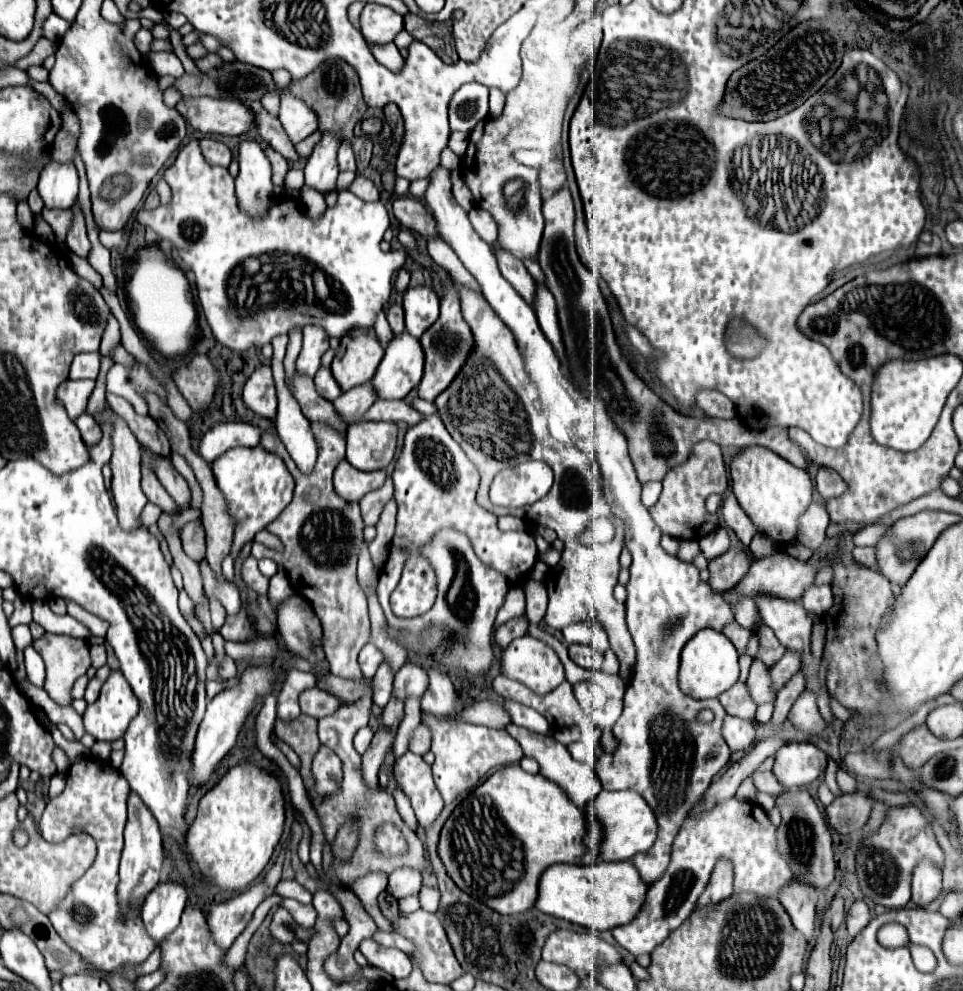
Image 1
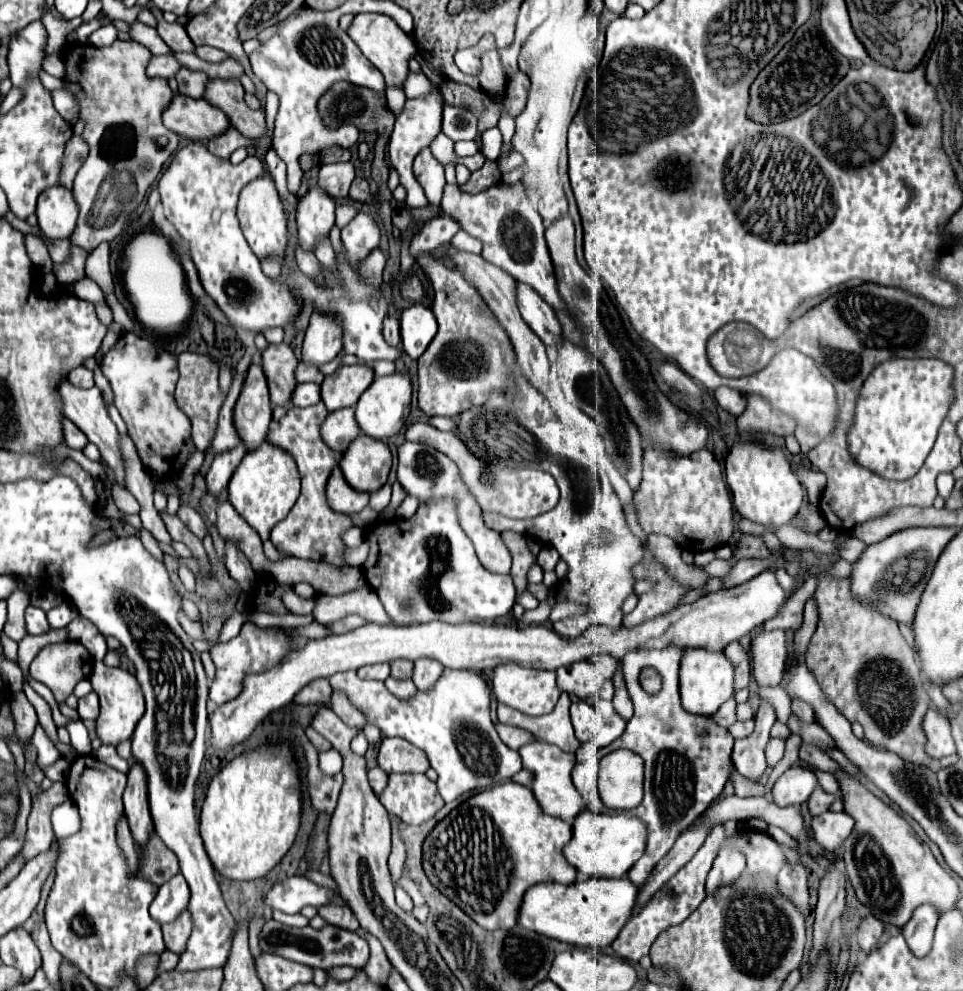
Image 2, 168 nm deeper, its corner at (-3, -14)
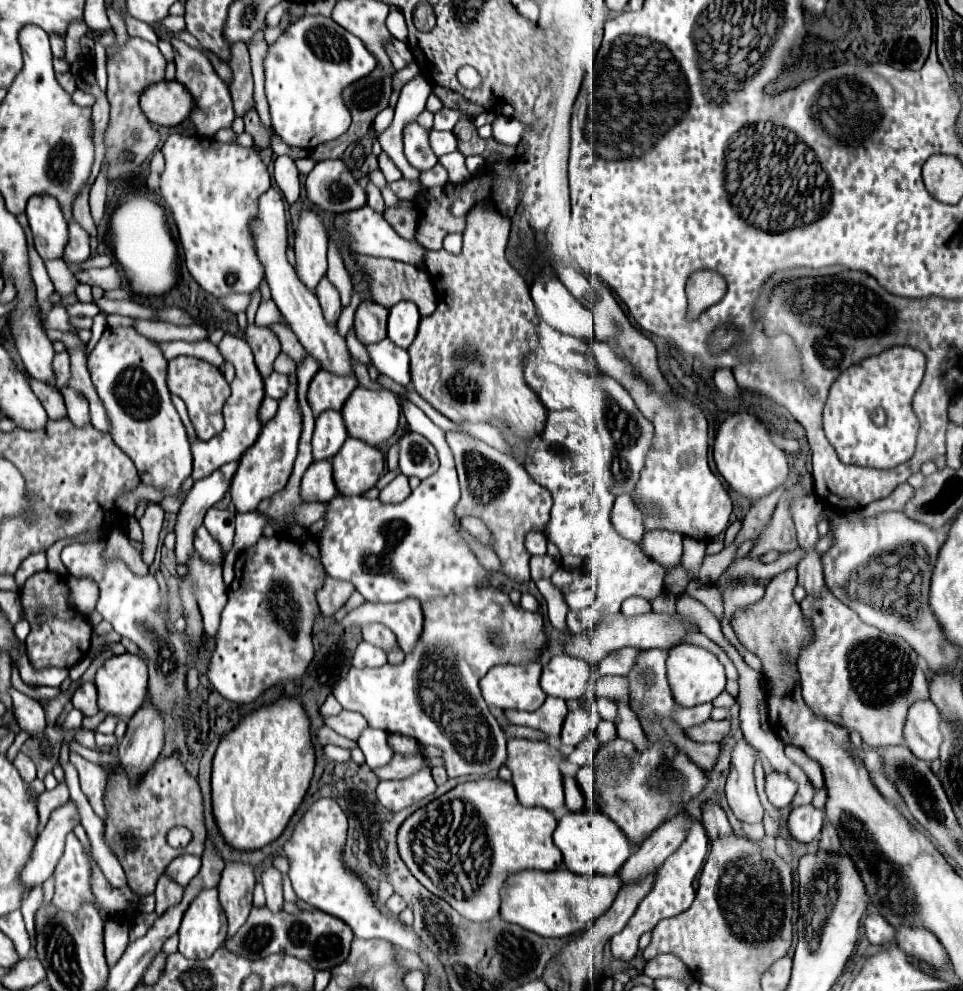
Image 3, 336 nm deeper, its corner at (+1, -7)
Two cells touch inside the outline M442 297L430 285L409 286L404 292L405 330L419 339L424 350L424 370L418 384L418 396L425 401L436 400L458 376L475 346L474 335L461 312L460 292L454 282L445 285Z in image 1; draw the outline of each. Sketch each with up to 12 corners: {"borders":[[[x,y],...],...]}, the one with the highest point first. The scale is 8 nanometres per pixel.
{"borders":[[[445,285],[439,316],[419,337],[418,396],[436,400],[475,346],[460,292]],[[430,285],[403,294],[405,330],[419,339],[438,320]]]}

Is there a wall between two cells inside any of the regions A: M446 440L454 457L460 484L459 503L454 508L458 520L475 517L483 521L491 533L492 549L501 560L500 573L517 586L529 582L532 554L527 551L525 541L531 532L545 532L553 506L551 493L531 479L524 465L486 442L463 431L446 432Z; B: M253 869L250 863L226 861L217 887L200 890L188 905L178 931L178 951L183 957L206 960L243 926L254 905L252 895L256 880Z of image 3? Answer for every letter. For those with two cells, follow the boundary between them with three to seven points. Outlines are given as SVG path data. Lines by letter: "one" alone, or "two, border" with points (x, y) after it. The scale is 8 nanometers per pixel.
A: one
B: two, border (216, 887), (217, 899), (227, 921), (228, 938)

